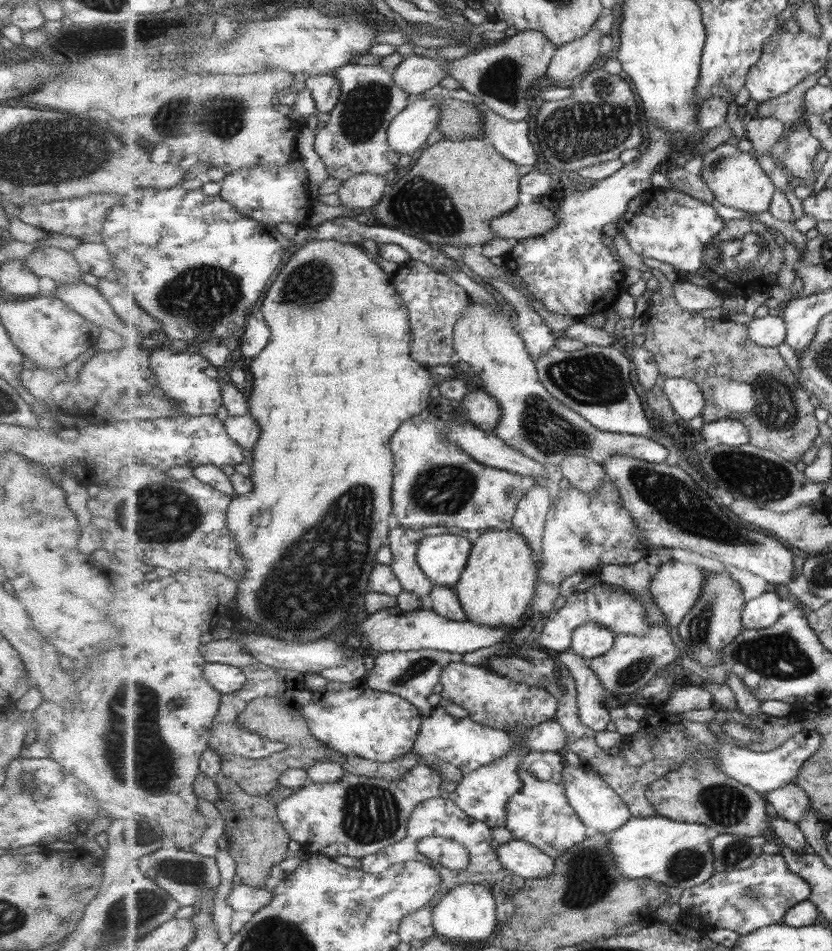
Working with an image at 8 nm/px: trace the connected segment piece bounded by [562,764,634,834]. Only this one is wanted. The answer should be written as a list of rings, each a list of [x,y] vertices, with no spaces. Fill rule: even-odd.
[[[580,764],[579,766],[566,765],[562,774],[565,778],[569,803],[590,830],[597,828],[603,834],[611,834],[625,826],[634,817],[632,810],[625,803],[623,797],[619,796],[614,788],[611,788],[611,785],[599,772]]]

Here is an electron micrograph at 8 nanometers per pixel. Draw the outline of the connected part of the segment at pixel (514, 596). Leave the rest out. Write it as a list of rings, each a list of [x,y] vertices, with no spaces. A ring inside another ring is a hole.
[[[512,528],[481,534],[474,543],[467,568],[455,586],[467,620],[487,626],[515,626],[533,603],[539,572],[533,548],[521,532]]]

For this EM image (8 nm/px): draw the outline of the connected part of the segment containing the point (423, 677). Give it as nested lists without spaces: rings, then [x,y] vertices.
[[[381,652],[374,658],[374,668],[361,682],[373,690],[389,692],[411,701],[422,712],[430,716],[434,706],[430,702],[433,688],[441,682],[443,670],[452,664],[457,656],[449,654],[425,654],[424,652]]]

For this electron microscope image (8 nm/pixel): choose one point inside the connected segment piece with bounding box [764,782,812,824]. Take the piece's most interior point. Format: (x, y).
(791, 802)

